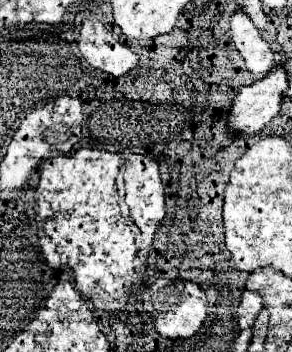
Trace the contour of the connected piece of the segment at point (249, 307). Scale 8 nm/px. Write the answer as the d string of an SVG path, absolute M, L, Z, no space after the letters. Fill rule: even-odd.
M243 290L241 304L239 304L239 310L237 310L237 324L239 324L239 328L241 330L251 328L255 324L255 318L257 318L257 314L261 310L263 310L263 298L257 292Z

